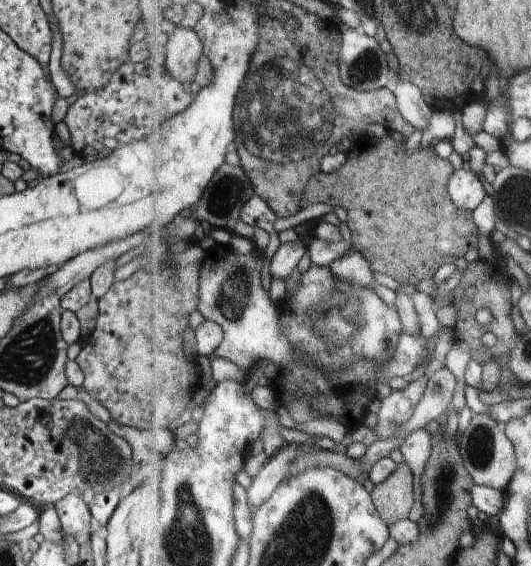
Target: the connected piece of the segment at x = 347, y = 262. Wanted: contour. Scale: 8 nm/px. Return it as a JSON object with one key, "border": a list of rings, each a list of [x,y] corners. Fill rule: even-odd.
{"border":[[[351,240],[349,242],[352,249],[331,265],[334,273],[344,277],[345,280],[356,281],[356,284],[360,285],[377,283],[376,272],[372,269],[372,261],[362,251],[356,250]]]}

